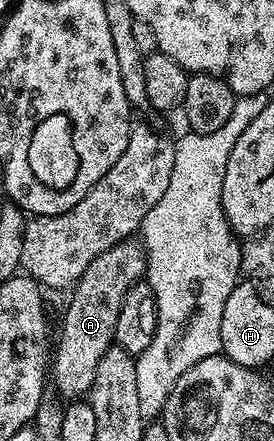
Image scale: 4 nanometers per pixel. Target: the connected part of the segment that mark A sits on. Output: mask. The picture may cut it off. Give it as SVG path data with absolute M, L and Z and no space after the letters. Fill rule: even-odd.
M124 241L105 249L101 257L94 259L85 269L85 273L79 282L75 284L70 292L71 304L67 307L67 312L63 315L63 328L59 331L59 345L54 346L53 358L49 363L50 378L55 378L55 387L60 391L58 394L64 400L75 401L86 396L91 390L97 377L97 365L101 362L101 357L115 343L115 330L117 329L117 313L121 313L121 305L125 301L127 291L135 283L140 282L147 273L147 253L143 249L142 242Z

